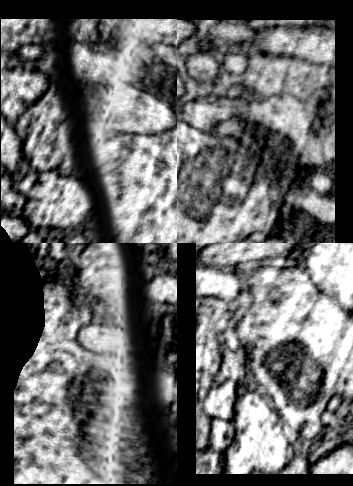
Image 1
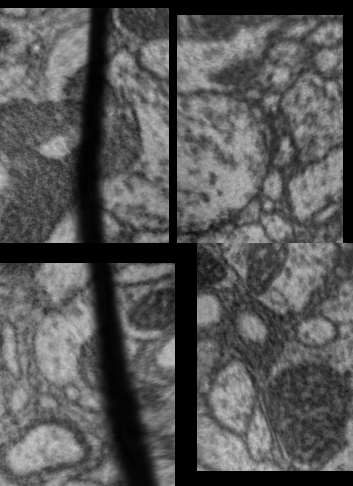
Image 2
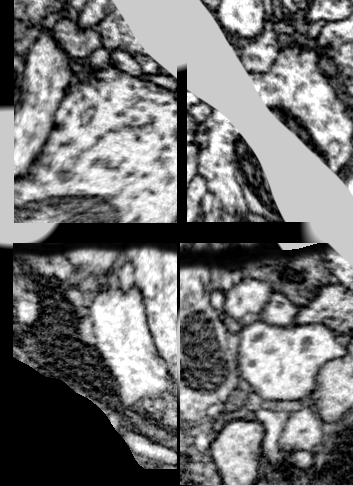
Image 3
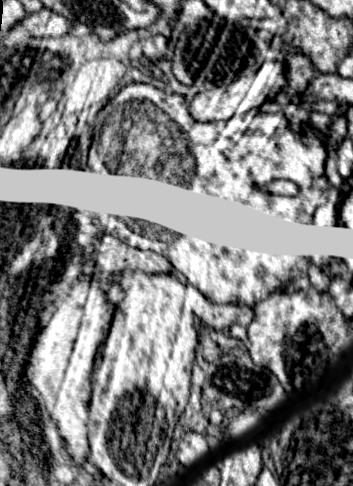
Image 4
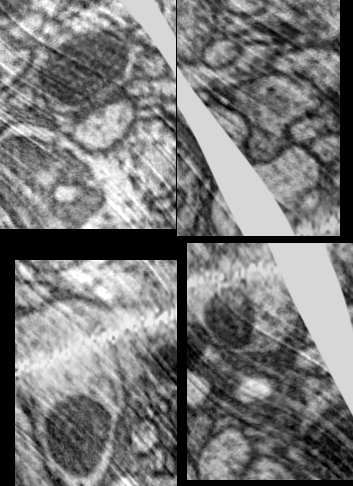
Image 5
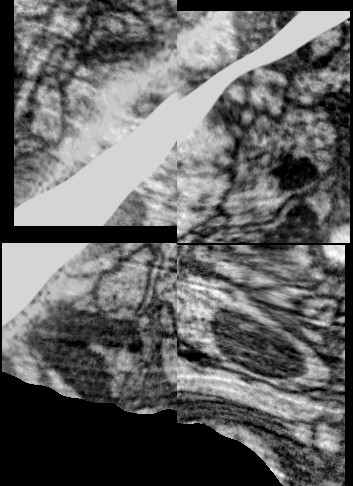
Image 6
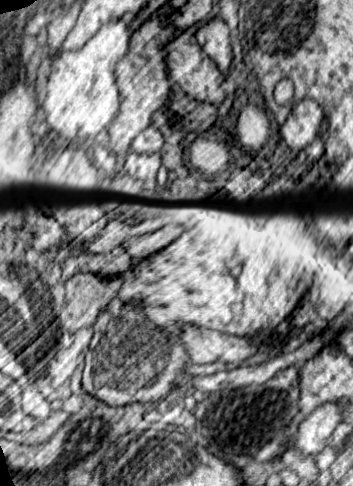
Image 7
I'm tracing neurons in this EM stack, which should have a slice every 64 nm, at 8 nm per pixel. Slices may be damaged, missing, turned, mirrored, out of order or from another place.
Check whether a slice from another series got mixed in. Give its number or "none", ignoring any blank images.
none

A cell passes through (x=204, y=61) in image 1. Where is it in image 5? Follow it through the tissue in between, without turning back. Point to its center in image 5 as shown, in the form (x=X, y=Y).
(x=25, y=100)

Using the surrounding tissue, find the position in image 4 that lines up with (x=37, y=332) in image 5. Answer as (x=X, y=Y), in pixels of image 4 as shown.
(x=147, y=290)

